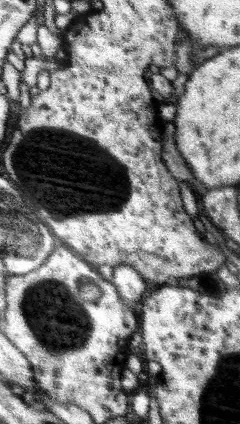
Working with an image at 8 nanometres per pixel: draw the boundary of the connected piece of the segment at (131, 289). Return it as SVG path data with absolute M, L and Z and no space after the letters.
M121 264L113 268L113 276L110 282L115 284L119 290L120 299L128 306L136 306L142 299L142 294L146 292L146 282L141 274L127 264Z

